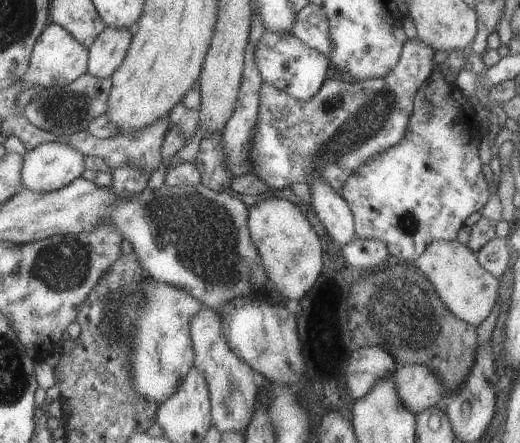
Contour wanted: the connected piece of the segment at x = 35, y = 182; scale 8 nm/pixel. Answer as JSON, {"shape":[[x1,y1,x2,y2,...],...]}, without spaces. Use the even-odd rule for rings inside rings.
{"shape":[[47,142,23,157,20,183,23,189,48,193,84,176,84,155,66,143]]}

